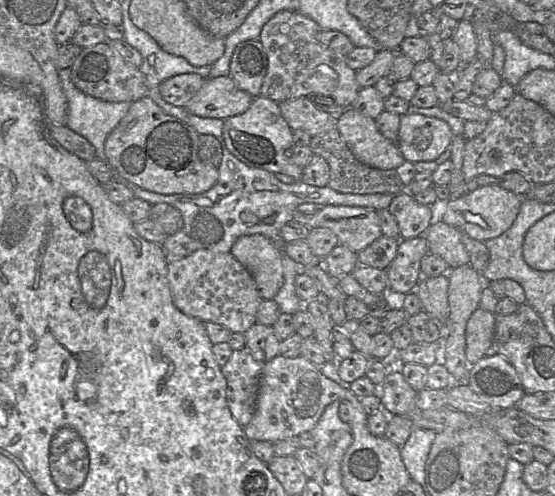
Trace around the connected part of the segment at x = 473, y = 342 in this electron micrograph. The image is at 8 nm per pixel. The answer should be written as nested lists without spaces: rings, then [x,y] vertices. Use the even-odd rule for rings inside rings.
[[[481,307],[472,313],[465,331],[465,354],[470,365],[486,356],[494,341],[495,323],[496,315]]]

